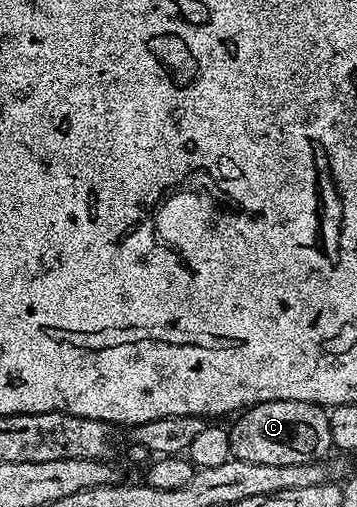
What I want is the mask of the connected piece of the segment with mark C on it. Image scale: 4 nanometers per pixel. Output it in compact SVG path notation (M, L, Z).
M287 399L257 403L254 407L247 407L234 421L234 424L229 424L228 430L232 441L232 453L234 458L240 461L252 461L256 465L300 465L316 463L327 458L332 451L330 416L316 403Z

